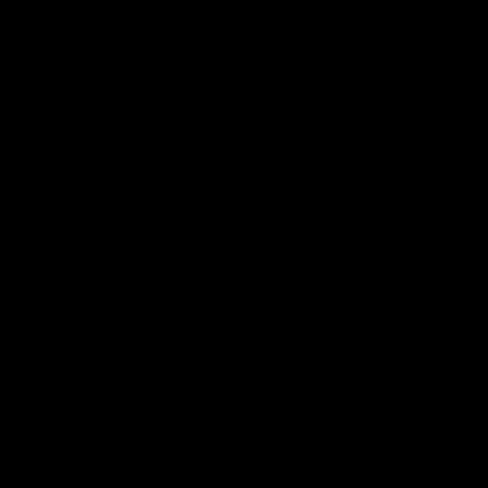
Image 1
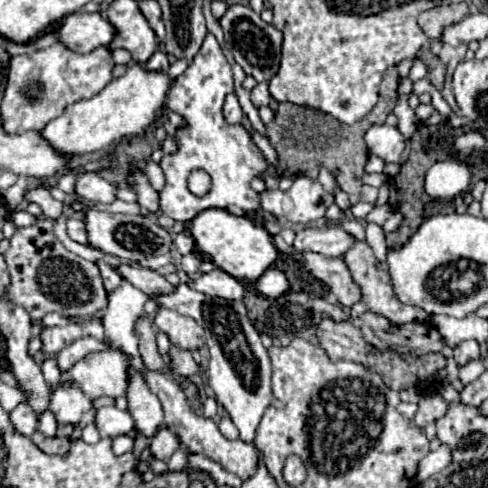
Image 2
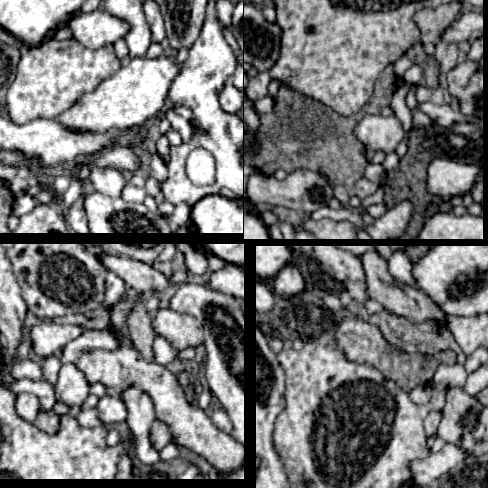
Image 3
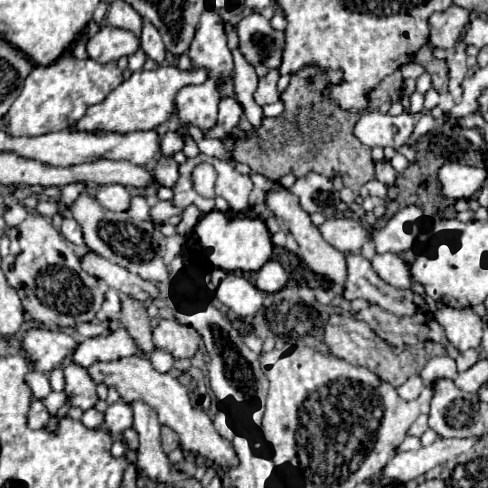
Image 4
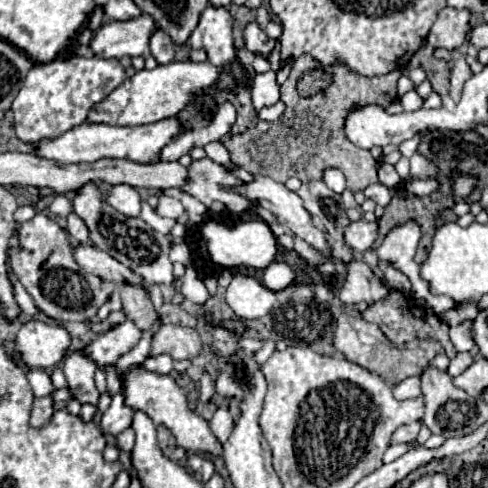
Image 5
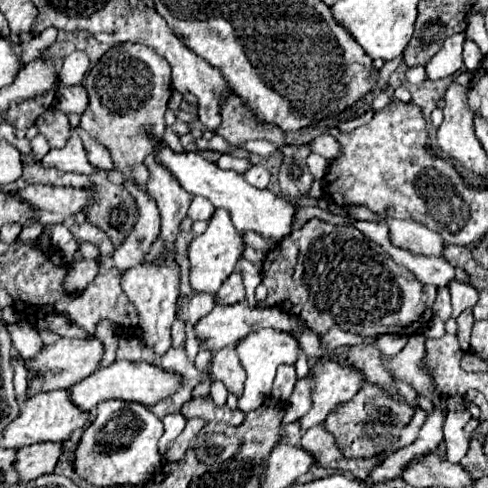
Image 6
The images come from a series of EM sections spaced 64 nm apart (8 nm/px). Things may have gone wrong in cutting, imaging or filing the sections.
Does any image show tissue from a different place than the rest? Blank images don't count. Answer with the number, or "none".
6

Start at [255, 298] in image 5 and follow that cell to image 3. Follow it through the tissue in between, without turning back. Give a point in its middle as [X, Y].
[232, 280]

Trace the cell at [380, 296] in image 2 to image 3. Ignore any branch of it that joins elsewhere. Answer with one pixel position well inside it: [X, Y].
[401, 300]

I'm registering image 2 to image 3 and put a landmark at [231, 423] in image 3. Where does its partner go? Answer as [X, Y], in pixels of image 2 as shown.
[237, 427]

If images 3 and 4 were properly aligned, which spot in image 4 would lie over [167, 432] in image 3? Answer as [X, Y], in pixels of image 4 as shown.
[173, 438]

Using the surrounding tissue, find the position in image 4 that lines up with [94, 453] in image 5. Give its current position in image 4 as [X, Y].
[99, 452]

